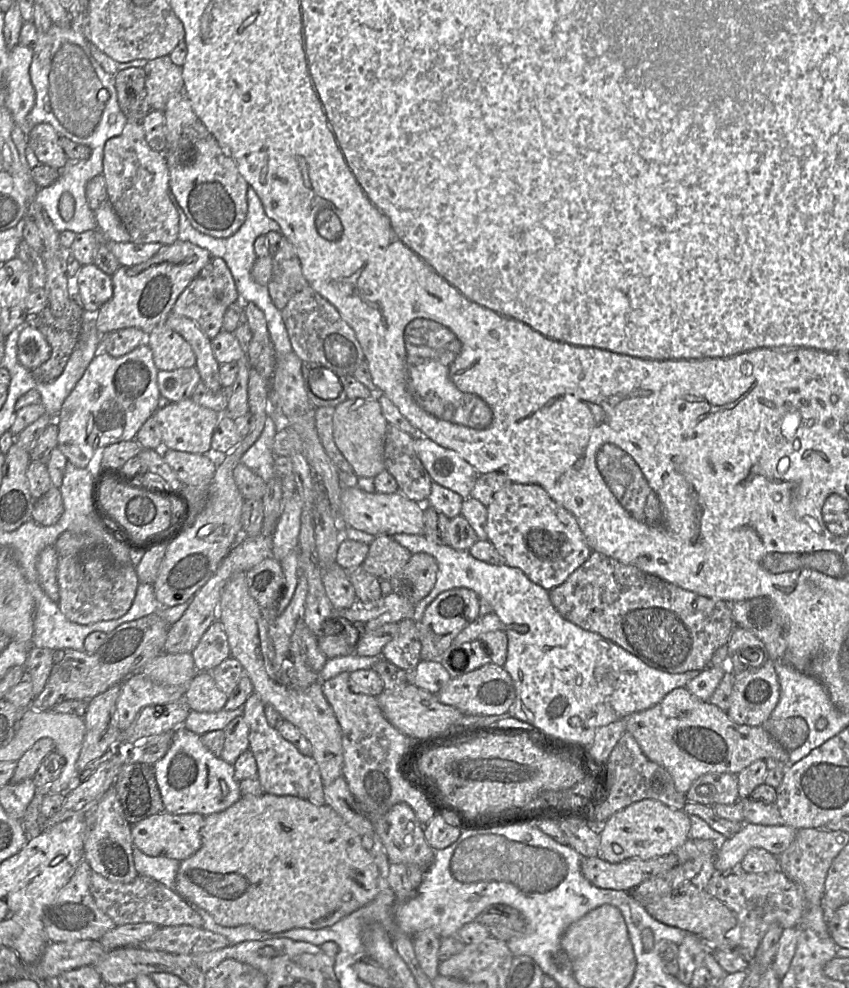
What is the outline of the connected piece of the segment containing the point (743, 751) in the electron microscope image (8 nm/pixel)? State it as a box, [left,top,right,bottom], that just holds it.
[620,687,789,795]

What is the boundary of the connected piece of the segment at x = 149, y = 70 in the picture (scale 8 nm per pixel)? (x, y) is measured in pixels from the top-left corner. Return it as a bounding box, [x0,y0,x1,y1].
[143,55,183,111]

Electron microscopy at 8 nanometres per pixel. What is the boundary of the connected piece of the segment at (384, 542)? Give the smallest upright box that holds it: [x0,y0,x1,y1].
[362,534,411,580]

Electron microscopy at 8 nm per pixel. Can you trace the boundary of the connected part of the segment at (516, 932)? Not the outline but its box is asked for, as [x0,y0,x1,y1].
[477,904,527,942]

